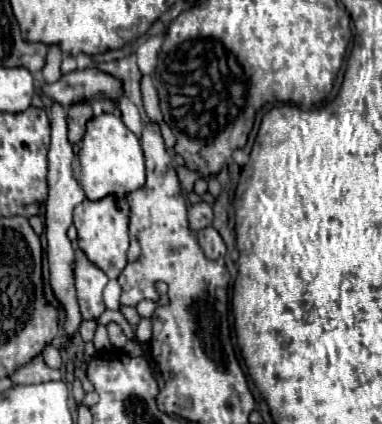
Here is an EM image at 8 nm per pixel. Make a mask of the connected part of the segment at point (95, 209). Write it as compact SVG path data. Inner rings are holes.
M109 194L101 200L83 200L73 212L73 224L79 232L79 248L97 264L109 278L117 278L127 264L127 248L129 248L129 204L125 198Z

